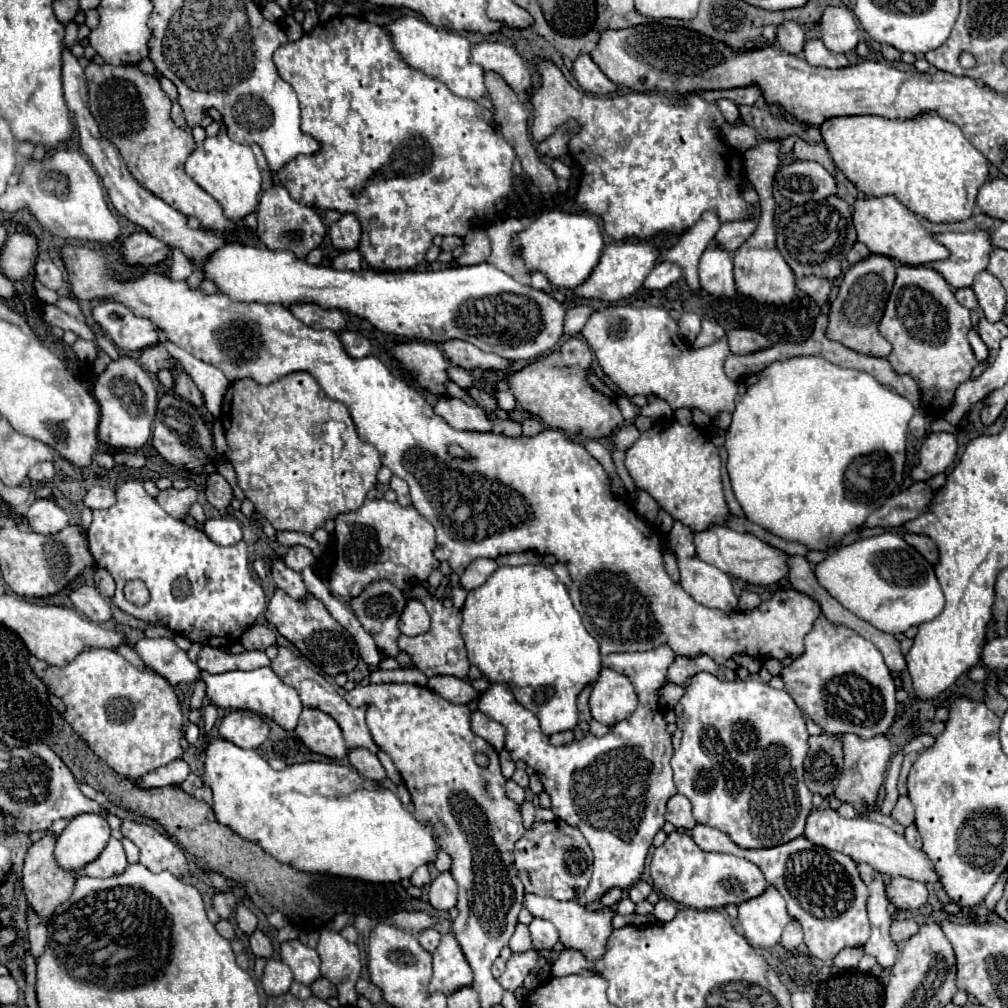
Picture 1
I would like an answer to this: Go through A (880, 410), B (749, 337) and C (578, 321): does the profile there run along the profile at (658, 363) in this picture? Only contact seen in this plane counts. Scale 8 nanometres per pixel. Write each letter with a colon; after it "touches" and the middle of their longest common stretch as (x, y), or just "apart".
A: touches (735, 397)
B: touches (728, 345)
C: touches (587, 320)

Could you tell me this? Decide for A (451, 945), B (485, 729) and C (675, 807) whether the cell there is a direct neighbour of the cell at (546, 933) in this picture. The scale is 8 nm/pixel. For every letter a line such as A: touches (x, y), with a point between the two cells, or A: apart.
A: apart
B: apart
C: apart

